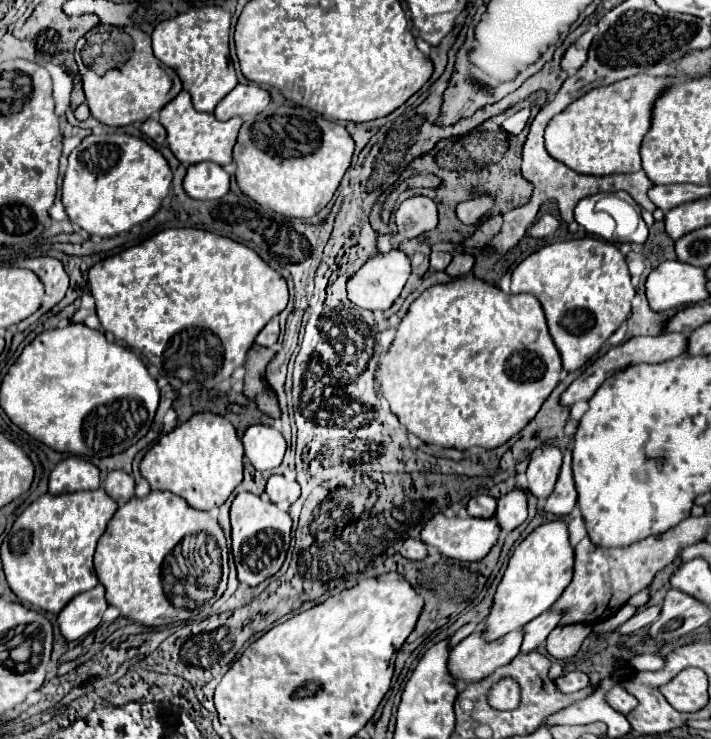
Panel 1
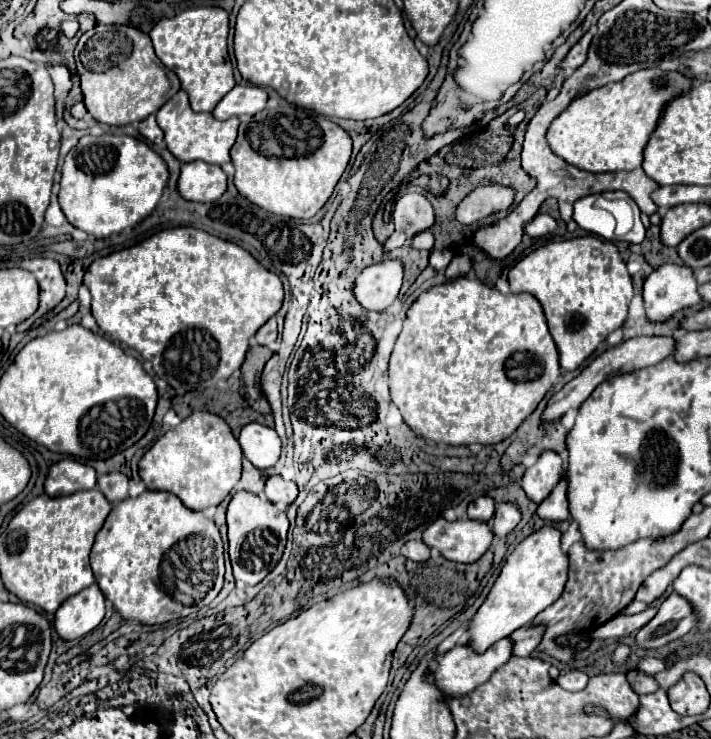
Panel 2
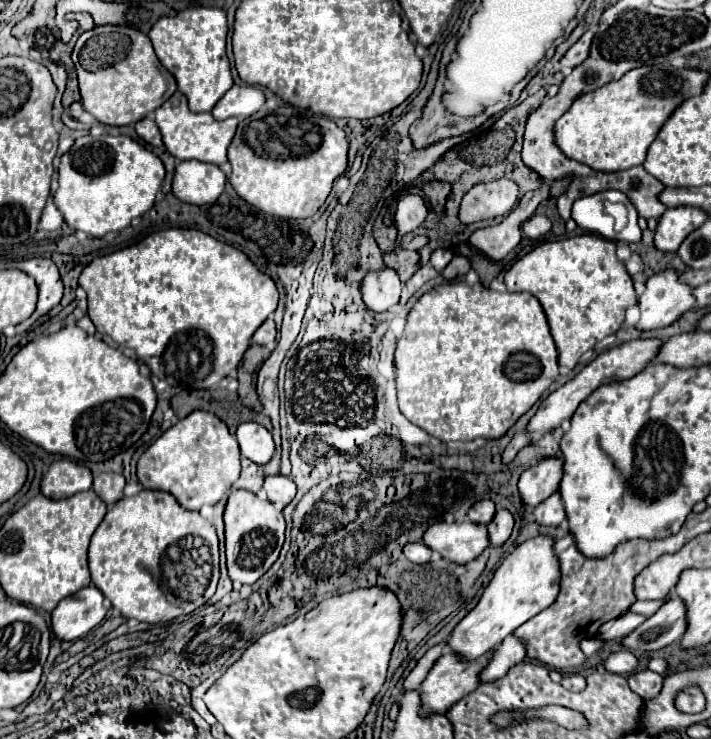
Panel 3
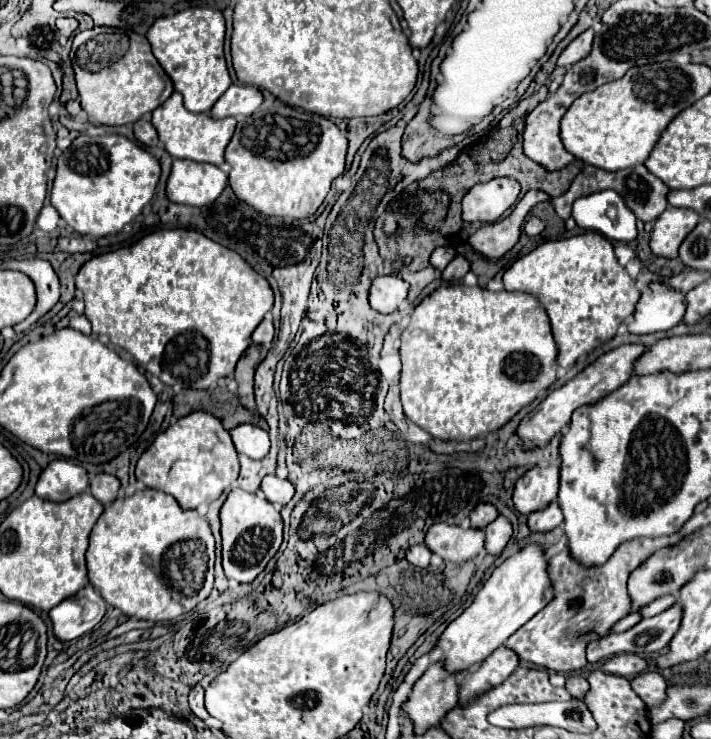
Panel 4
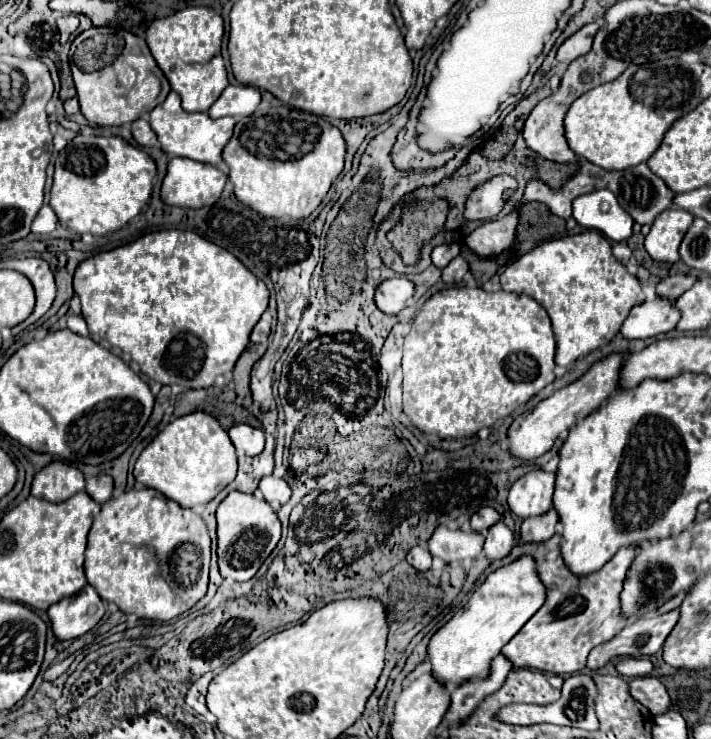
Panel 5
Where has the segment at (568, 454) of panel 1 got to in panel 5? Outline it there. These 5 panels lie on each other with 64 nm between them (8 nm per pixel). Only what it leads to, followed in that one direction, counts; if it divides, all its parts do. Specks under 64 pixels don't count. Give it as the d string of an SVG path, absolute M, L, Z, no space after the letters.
M550 508L544 516L534 516L534 518L526 518L522 522L522 540L524 542L542 542L548 540L554 532L556 532L556 524L558 524L558 512L554 508Z

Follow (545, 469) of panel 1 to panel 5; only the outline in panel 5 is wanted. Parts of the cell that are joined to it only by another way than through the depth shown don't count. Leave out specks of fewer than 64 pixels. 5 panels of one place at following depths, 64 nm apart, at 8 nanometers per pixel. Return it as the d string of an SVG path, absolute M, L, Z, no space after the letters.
M534 468L522 478L518 478L508 494L510 512L520 518L530 518L548 512L552 508L554 482L556 474L546 472L542 468Z

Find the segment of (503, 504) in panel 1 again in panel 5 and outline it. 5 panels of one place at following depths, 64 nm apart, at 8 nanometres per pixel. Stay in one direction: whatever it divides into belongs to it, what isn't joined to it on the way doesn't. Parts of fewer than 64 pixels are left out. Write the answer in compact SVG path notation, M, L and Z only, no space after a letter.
M498 520L486 532L484 554L490 560L496 560L496 558L504 558L506 554L510 554L510 548L512 548L512 530L502 520Z

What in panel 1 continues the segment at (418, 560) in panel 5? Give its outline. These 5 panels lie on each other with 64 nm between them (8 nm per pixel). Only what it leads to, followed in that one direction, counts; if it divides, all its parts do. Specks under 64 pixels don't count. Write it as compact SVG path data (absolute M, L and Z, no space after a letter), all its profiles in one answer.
M408 538L402 548L400 548L400 554L404 558L410 558L410 560L424 560L426 558L426 544L422 540L414 540L414 538Z

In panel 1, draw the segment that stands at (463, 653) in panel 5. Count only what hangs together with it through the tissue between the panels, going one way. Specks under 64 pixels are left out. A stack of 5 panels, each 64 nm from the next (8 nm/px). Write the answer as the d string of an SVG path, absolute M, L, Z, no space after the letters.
M552 520L530 532L514 550L502 582L498 584L490 616L482 624L486 640L496 640L512 630L522 628L560 598L560 592L572 580L572 544L568 542L568 524L564 520Z

